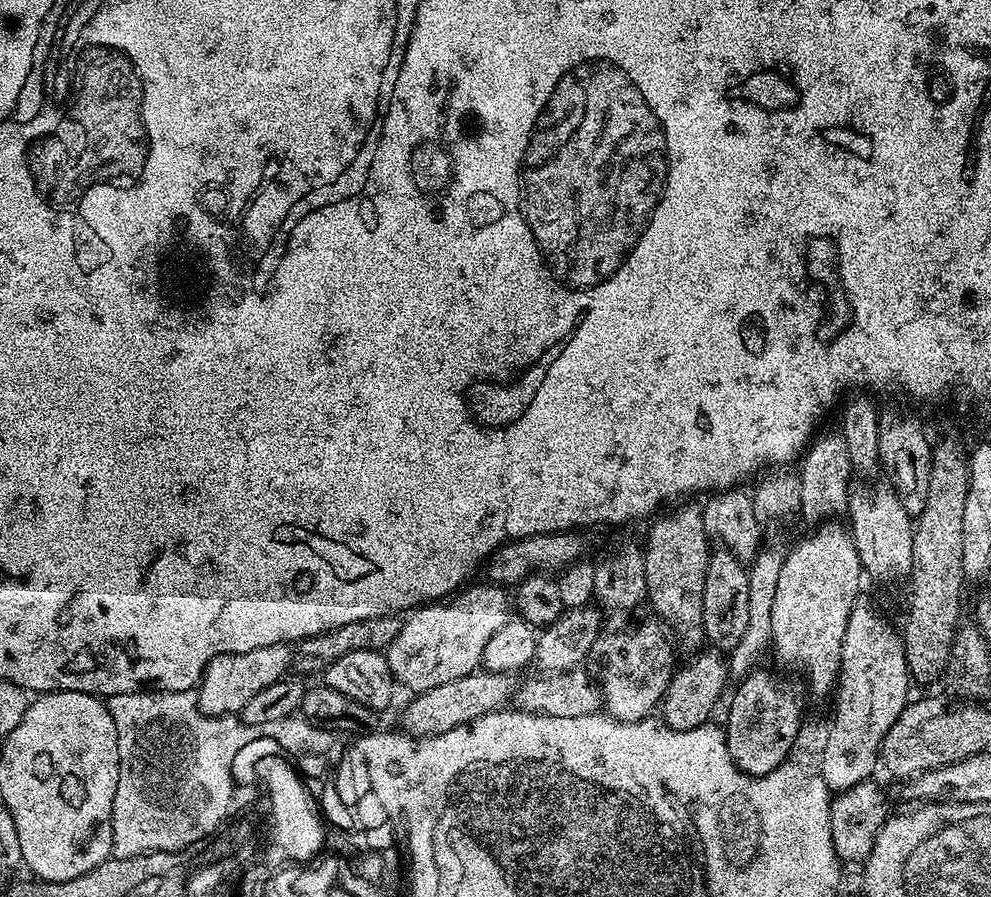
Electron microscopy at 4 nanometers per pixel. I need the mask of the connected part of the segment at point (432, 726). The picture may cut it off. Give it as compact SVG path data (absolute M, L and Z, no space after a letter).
M477 670L462 678L454 678L454 682L434 686L434 690L415 693L400 716L399 727L409 736L437 736L463 724L473 724L478 717L499 712L511 701L518 687L517 681L512 680L515 679L507 672Z

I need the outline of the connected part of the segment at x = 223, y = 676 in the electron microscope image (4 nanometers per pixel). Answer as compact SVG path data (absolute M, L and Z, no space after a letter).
M290 644L262 646L258 650L227 652L215 656L204 667L198 685L200 711L206 716L236 716L243 713L246 702L250 702L258 690L266 690L266 686L274 686L274 682L284 679L293 664L294 648Z

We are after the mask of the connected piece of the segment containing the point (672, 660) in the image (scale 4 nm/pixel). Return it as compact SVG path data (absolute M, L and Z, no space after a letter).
M655 619L652 620L633 628L620 628L617 632L601 631L588 651L586 671L599 684L603 707L613 720L634 722L651 717L652 711L655 708L657 711L663 701L672 674L678 667L669 633Z

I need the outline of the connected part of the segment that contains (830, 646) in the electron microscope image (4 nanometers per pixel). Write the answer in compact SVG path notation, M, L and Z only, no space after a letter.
M835 519L823 521L811 529L809 536L804 536L792 549L786 552L779 571L778 586L775 587L773 606L773 632L771 651L784 664L797 668L808 675L808 684L824 696L833 691L837 683L842 658L843 639L846 635L847 619L857 601L861 599L860 576L862 569L858 550L852 541L851 531L844 528Z

